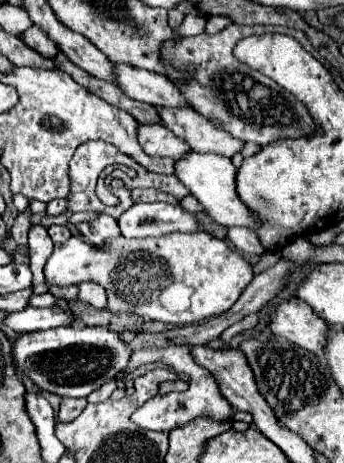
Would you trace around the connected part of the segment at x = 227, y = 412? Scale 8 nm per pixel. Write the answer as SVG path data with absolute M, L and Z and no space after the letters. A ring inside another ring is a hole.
M193 364L191 368L191 384L189 384L189 390L185 392L171 392L167 396L155 396L151 400L147 400L133 416L131 420L145 428L145 430L173 430L177 426L183 426L187 422L191 422L193 418L197 416L209 416L209 418L217 418L217 420L227 420L231 418L233 410L231 410L231 404L221 398L221 392L219 392L219 386L215 382L215 378L209 374L209 370L201 368L199 364Z

